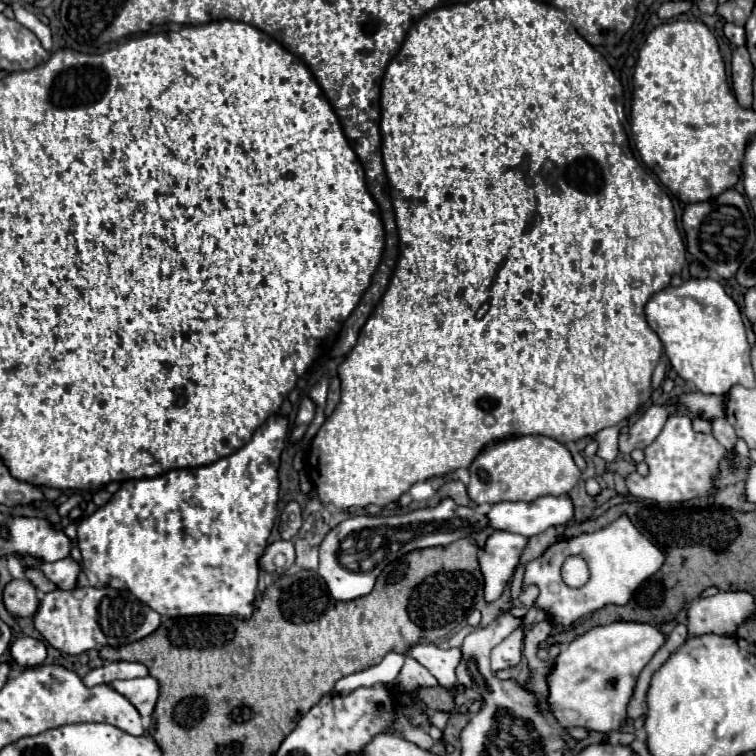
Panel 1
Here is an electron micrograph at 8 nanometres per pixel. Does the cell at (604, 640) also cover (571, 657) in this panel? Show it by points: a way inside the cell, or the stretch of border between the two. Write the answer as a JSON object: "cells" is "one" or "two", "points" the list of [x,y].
{"cells":"one","points":[[587,654]]}

